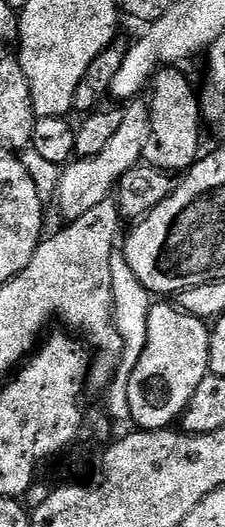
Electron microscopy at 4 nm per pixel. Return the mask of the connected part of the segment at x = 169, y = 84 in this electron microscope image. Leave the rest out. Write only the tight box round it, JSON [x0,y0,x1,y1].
[141,67,200,175]

